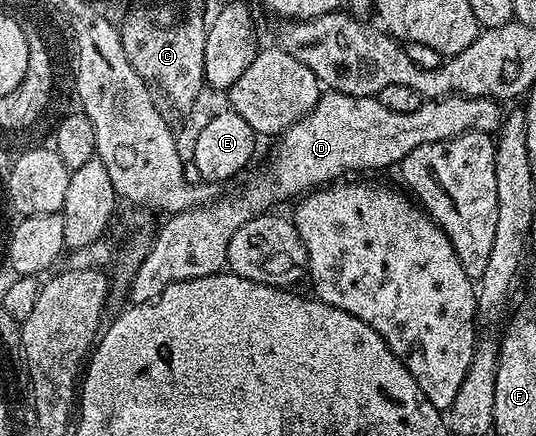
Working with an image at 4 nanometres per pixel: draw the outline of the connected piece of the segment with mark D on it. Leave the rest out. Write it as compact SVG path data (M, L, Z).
M337 90L321 93L318 104L314 104L312 111L279 135L277 142L280 143L272 154L272 162L266 163L264 170L254 175L241 188L240 194L228 194L220 199L217 197L202 206L195 206L186 212L178 212L163 219L164 223L161 224L156 239L151 239L148 251L144 254L140 267L134 272L132 283L128 285L127 301L132 304L153 302L170 284L198 280L202 276L221 273L228 264L228 245L234 232L238 232L238 228L242 228L242 224L246 224L250 219L269 213L275 207L272 206L275 202L282 202L292 197L295 199L315 188L335 183L347 175L344 174L347 170L384 170L387 166L399 167L402 159L422 144L460 140L471 135L468 134L471 130L476 136L488 136L499 131L502 121L500 106L499 101L491 98L449 96L421 101L420 106L414 108L414 112L407 114L390 112L390 108L385 108L376 97L350 96Z

